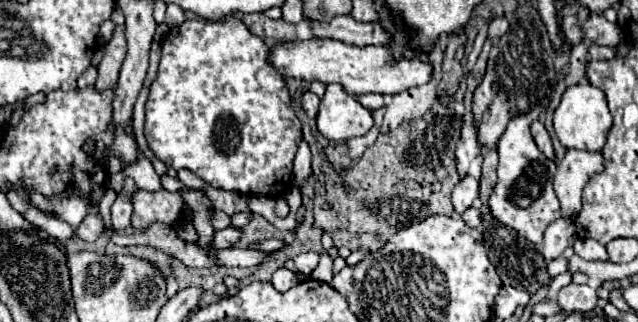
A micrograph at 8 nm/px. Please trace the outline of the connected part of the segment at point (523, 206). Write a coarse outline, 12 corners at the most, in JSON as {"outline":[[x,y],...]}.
{"outline":[[545,102],[499,138],[491,214],[539,244],[561,218],[555,162],[529,124]]}

